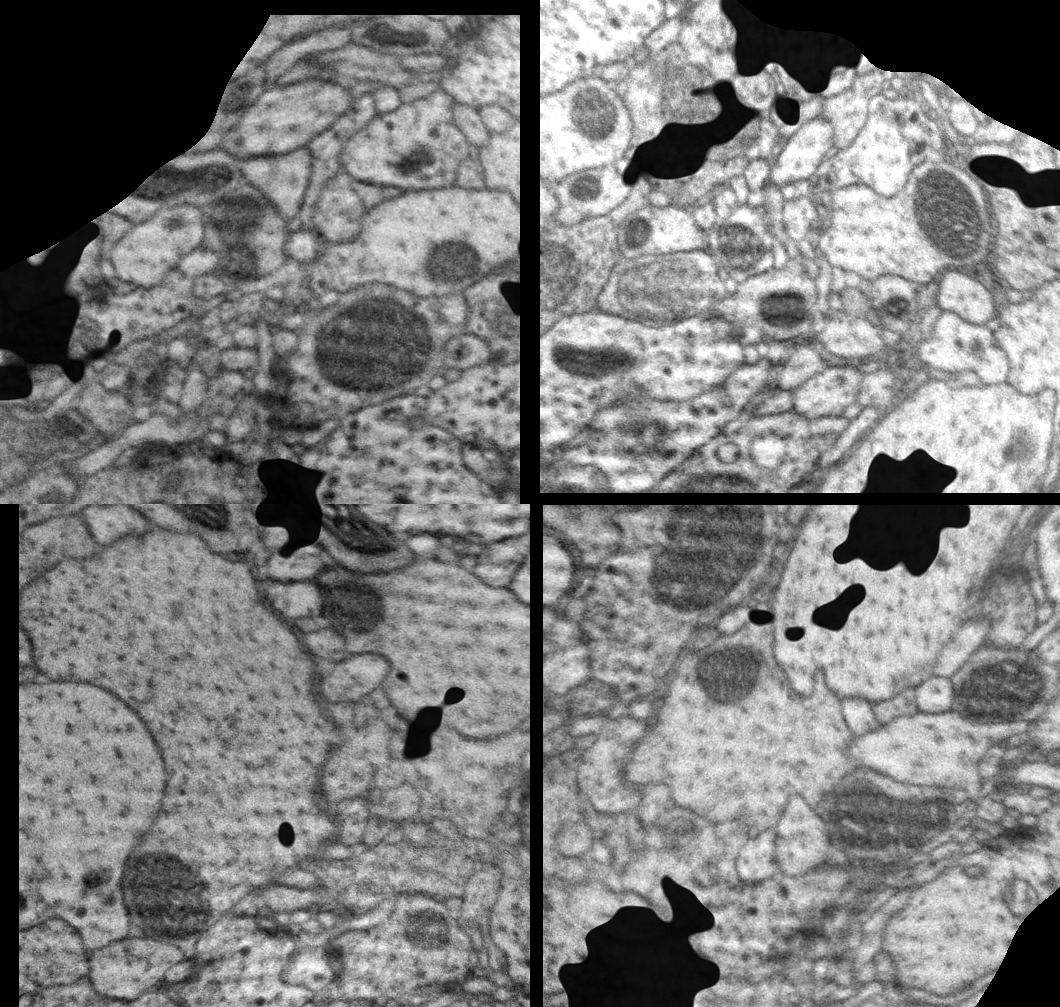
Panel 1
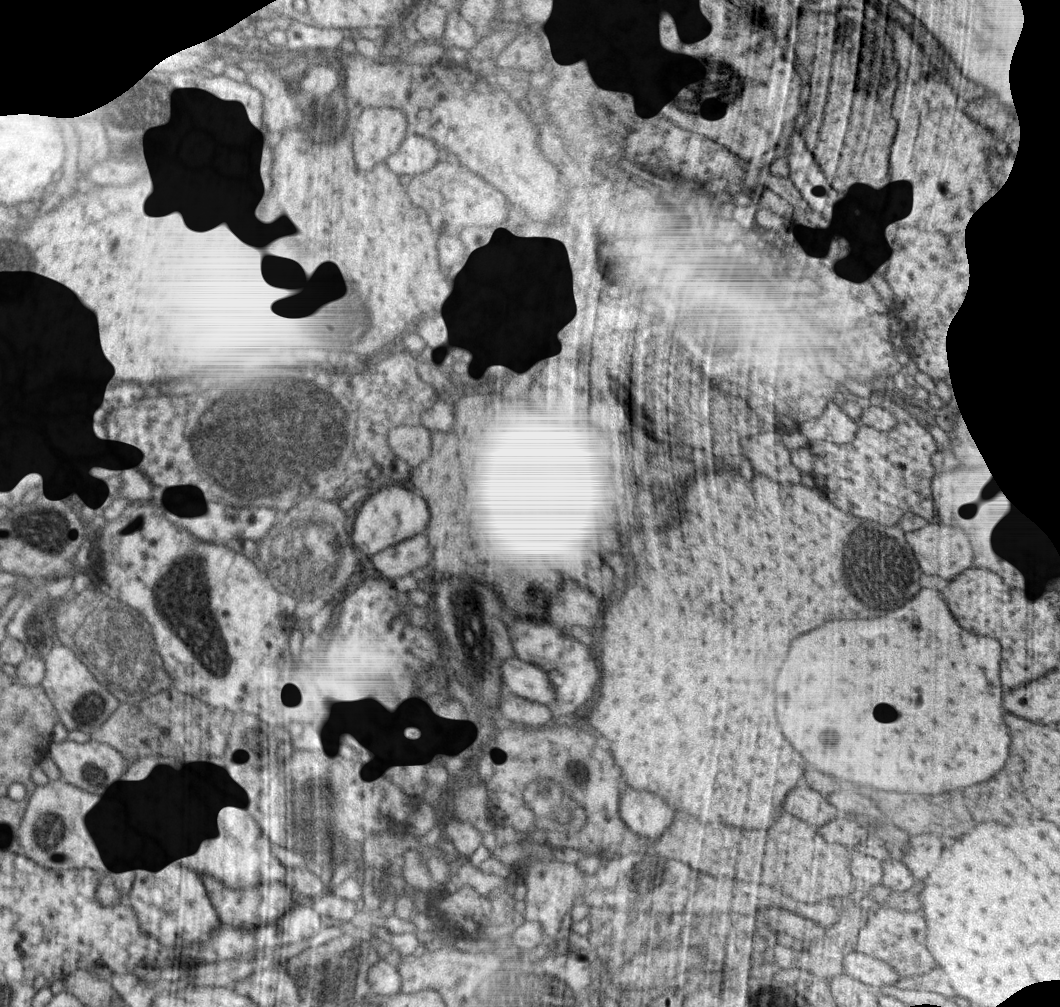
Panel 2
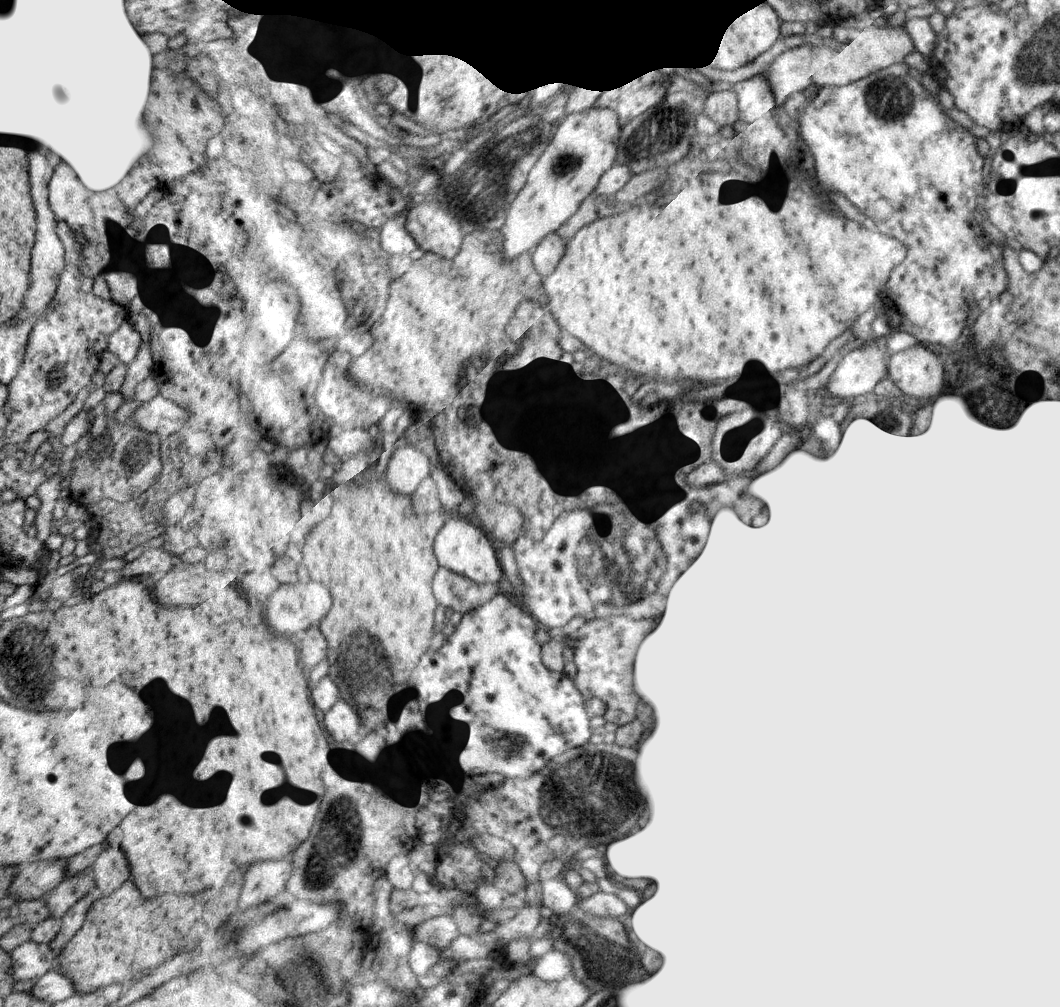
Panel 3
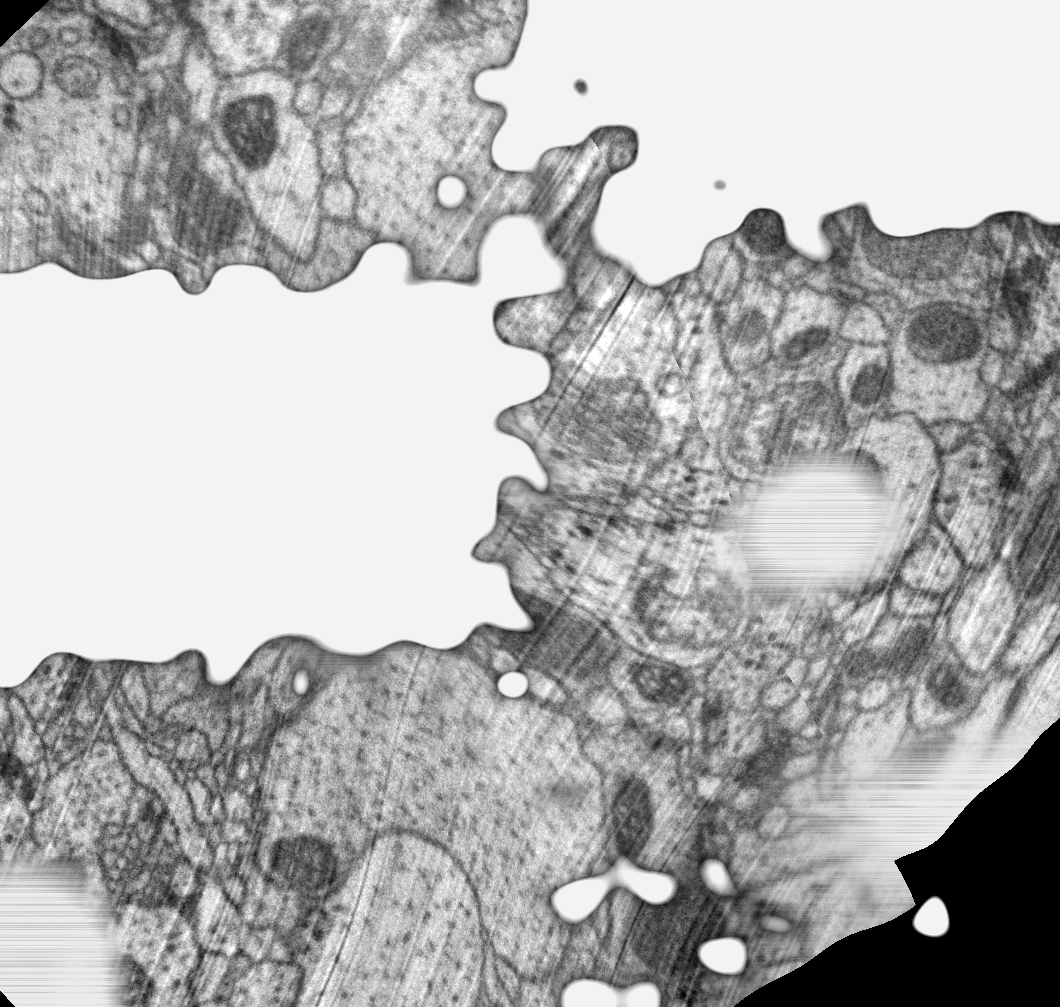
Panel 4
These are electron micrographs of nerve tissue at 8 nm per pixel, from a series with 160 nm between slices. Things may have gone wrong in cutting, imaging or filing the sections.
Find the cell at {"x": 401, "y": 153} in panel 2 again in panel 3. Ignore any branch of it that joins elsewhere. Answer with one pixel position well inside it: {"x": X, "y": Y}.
{"x": 396, "y": 240}

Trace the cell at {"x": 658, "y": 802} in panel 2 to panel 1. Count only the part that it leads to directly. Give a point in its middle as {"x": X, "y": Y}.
{"x": 110, "y": 520}

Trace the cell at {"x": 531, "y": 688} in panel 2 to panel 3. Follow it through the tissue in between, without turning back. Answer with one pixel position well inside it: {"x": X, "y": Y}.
{"x": 343, "y": 722}

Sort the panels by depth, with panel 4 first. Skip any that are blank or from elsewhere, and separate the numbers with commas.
4, 3, 1, 2

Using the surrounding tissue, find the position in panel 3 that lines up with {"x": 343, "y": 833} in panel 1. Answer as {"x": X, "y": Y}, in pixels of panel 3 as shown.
{"x": 161, "y": 556}

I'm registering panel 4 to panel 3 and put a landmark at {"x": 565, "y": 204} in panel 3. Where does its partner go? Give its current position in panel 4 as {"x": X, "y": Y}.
{"x": 299, "y": 129}

